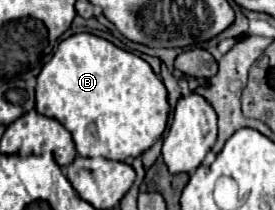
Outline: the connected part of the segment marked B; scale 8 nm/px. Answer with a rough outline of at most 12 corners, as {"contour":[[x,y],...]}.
{"contour":[[91,33],[59,43],[35,109],[81,157],[131,161],[163,135],[149,63]]}

